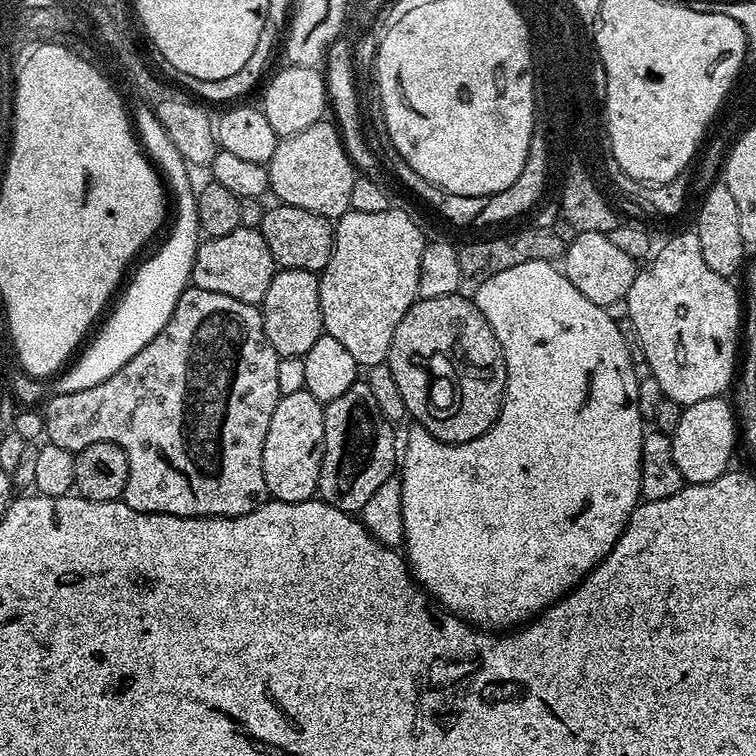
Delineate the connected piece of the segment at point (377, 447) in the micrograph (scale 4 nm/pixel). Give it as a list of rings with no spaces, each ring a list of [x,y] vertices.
[[[367,382],[352,384],[346,394],[327,401],[324,404],[324,457],[320,471],[319,499],[343,512],[359,514],[366,506],[366,501],[377,492],[378,486],[393,479],[397,471],[398,440],[396,444],[396,432],[392,428],[395,428],[393,421],[385,418],[382,410],[378,410],[378,402]]]

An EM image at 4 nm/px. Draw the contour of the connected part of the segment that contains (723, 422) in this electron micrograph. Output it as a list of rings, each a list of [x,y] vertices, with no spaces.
[[[724,396],[706,398],[684,408],[678,430],[670,433],[674,462],[688,484],[714,482],[723,472],[729,471],[732,451],[738,444],[738,421],[734,408]]]

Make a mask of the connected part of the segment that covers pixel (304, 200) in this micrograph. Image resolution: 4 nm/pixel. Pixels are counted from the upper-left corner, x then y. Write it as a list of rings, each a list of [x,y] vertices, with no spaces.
[[[327,119],[319,120],[314,126],[302,130],[302,134],[285,136],[279,141],[274,150],[274,154],[266,165],[268,170],[268,187],[271,195],[276,195],[275,199],[281,204],[298,206],[302,210],[310,210],[310,214],[327,216],[329,220],[335,222],[350,209],[350,189],[354,187],[358,175],[358,169],[348,157],[348,152],[344,149],[344,141],[340,139],[340,129],[335,123]]]

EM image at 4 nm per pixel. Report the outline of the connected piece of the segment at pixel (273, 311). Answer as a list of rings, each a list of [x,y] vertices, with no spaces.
[[[277,270],[272,276],[270,290],[266,290],[262,311],[266,338],[279,356],[304,357],[310,346],[314,346],[314,342],[318,342],[318,338],[325,335],[320,305],[320,278],[310,270]]]

